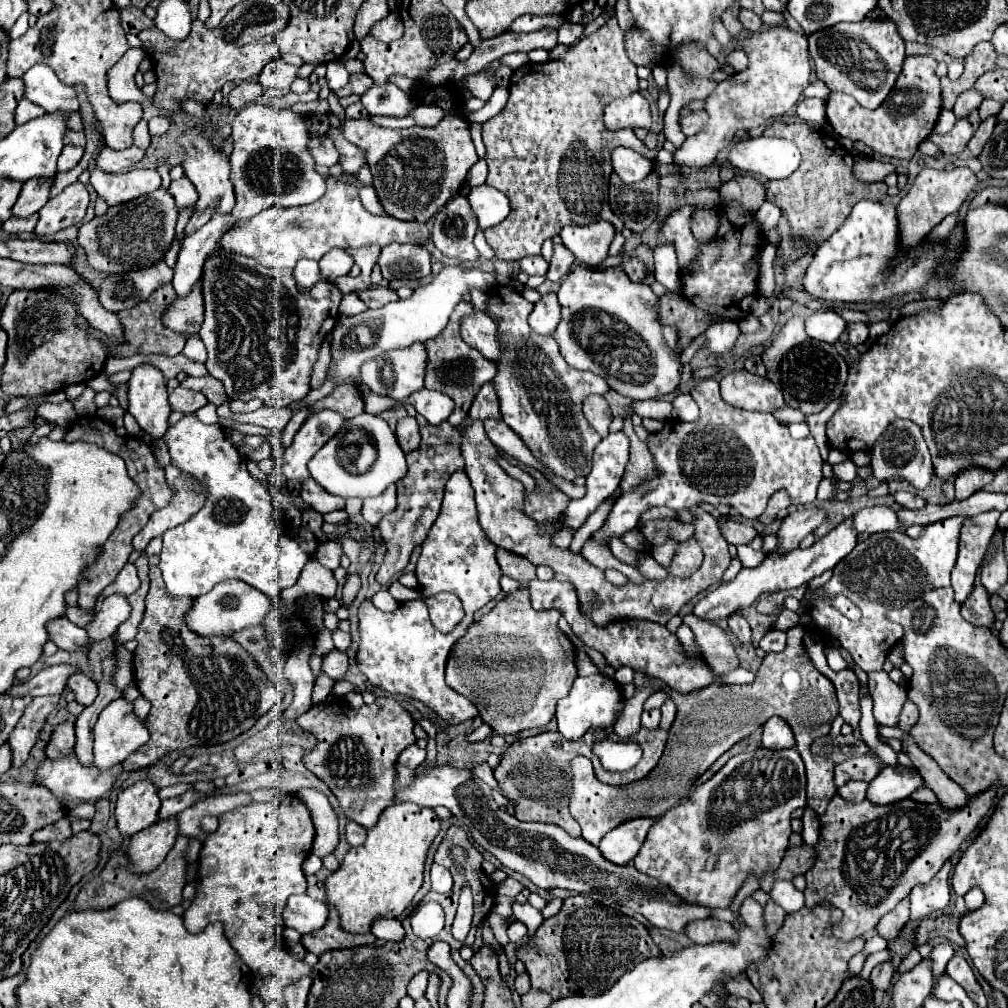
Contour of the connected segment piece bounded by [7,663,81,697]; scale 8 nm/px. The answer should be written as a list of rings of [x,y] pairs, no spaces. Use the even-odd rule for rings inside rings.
[[[55,665],[55,667],[45,667],[41,669],[35,677],[31,677],[29,681],[21,683],[21,685],[13,685],[7,693],[9,695],[59,695],[67,689],[67,679],[81,671],[77,665]]]

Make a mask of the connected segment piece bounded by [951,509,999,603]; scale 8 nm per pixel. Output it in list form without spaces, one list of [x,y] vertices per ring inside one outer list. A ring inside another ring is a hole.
[[[991,509],[975,517],[967,517],[959,533],[959,555],[951,571],[951,587],[955,589],[955,601],[963,603],[975,583],[977,567],[985,555],[993,529],[997,527],[999,511]]]

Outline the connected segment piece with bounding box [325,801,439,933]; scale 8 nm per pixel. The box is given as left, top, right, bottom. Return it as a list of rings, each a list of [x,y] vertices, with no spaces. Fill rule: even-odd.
[[[395,801],[387,807],[379,823],[367,833],[367,841],[351,847],[339,869],[325,881],[325,905],[337,909],[339,927],[347,933],[369,933],[373,921],[401,917],[423,885],[427,849],[437,833],[439,817],[433,809],[405,801]]]

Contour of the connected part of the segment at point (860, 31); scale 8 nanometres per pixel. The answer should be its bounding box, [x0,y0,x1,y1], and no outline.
[809,19,905,109]

